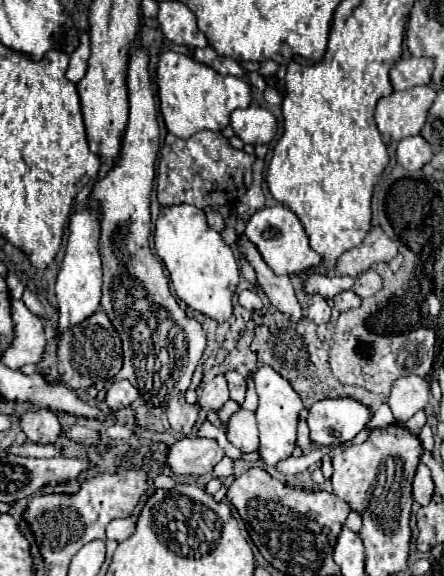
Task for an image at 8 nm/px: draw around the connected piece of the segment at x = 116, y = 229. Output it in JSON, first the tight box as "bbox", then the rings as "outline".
{"bbox":[90,47,206,435],"outline":[[[140,47],[132,49],[130,65],[128,65],[128,99],[130,99],[130,113],[128,113],[128,125],[122,137],[122,149],[120,157],[112,165],[112,169],[106,173],[104,179],[94,183],[90,191],[90,199],[100,203],[100,257],[104,267],[104,285],[102,285],[102,307],[106,309],[112,325],[120,333],[122,345],[124,345],[124,365],[120,373],[114,377],[128,379],[144,399],[148,395],[160,397],[162,409],[168,415],[168,421],[174,431],[182,431],[186,435],[194,435],[198,411],[194,405],[188,405],[184,399],[184,391],[190,387],[192,373],[204,353],[206,347],[206,335],[200,325],[200,321],[192,315],[188,315],[178,301],[174,299],[168,277],[164,275],[162,261],[152,253],[148,245],[150,237],[150,191],[154,183],[154,165],[160,149],[160,133],[158,133],[158,121],[156,121],[156,103],[150,89],[150,75],[148,75],[148,53]]]}

